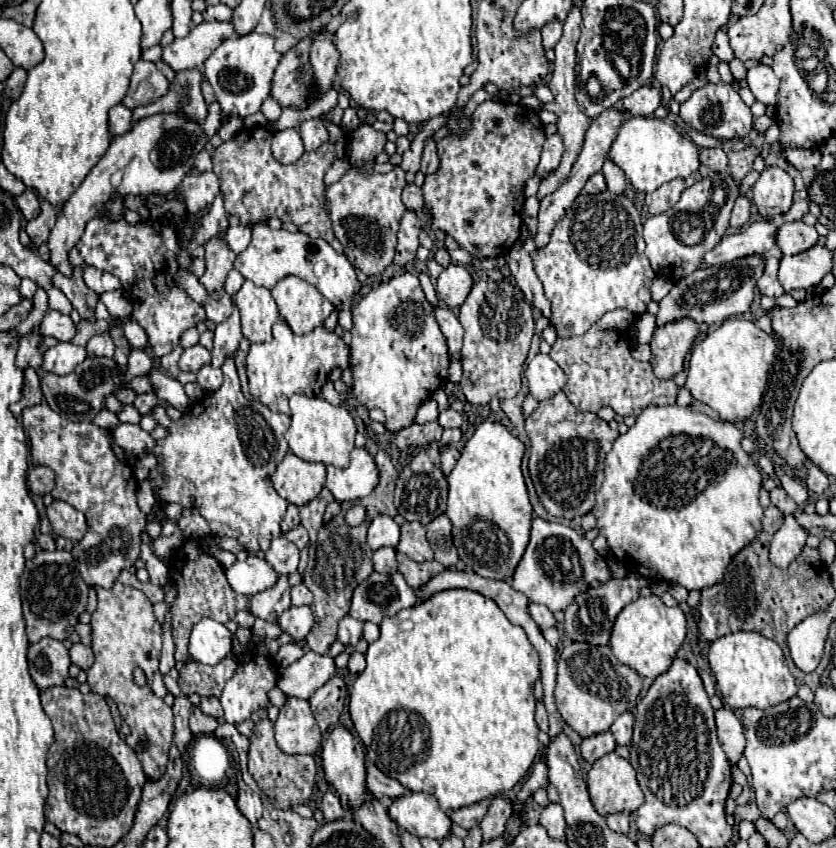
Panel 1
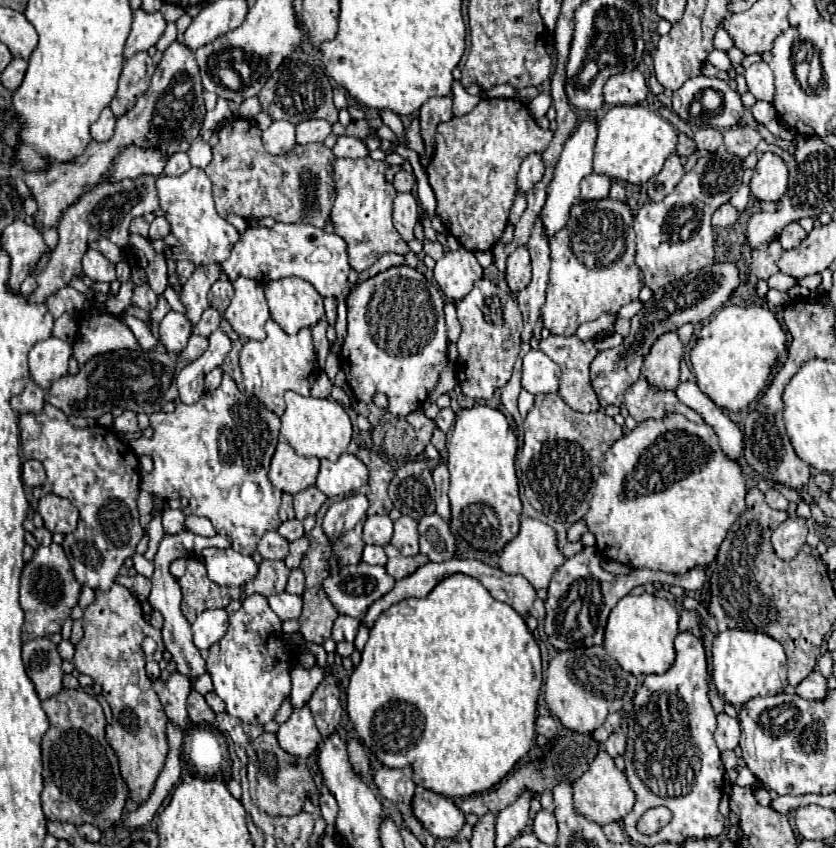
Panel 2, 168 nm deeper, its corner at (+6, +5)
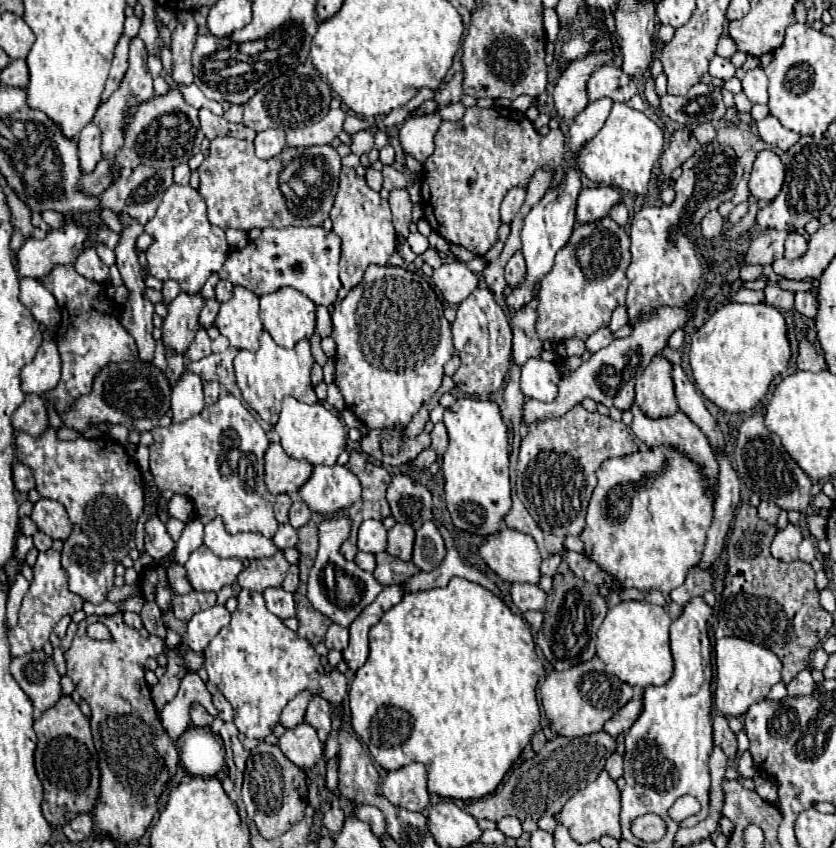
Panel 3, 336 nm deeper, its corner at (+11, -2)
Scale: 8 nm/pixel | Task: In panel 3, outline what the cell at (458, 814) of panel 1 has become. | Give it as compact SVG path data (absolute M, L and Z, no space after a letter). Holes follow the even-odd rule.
M606 731L578 739L554 737L530 761L514 765L498 785L496 793L472 801L466 811L476 819L490 821L500 821L508 815L518 817L520 821L526 817L538 821L542 815L556 815L578 789L584 789L592 779L596 779L596 775L600 775L612 751L616 751L616 737Z

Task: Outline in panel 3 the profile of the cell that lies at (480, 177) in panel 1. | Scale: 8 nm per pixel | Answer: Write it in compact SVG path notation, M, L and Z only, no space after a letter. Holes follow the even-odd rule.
M470 107L466 109L460 121L442 121L436 133L436 149L426 159L422 171L422 203L424 203L424 219L430 227L440 233L448 243L456 243L466 247L472 253L484 255L498 241L500 227L500 203L510 187L526 187L528 179L532 179L536 169L558 169L564 159L564 135L560 129L552 129L546 137L542 137L532 121L528 121L528 133L520 127L522 115L516 111L490 107Z

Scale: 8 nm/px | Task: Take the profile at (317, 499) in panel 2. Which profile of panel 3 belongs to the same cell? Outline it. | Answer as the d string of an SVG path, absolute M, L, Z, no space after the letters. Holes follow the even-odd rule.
M296 497L294 503L292 503L292 507L290 507L290 525L298 529L298 527L302 527L302 525L308 523L310 515L312 515L312 511L308 509L308 505L302 499Z

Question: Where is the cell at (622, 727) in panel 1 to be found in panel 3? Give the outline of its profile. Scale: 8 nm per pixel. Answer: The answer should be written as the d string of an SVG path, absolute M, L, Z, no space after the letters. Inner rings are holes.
M614 753L612 757L608 757L608 761L606 761L606 767L604 767L606 771L608 771L608 775L616 781L618 777L622 777L622 755L618 755L618 753Z

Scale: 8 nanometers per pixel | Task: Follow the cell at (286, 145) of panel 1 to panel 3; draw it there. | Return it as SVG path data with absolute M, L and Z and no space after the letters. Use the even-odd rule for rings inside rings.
M282 129L262 131L256 135L254 145L256 145L256 157L258 159L272 159L272 157L280 155L280 151L286 147L284 131Z

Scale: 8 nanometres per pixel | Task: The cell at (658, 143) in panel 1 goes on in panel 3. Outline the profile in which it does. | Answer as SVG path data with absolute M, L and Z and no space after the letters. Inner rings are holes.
M614 103L604 127L594 139L588 141L588 147L580 149L576 163L580 171L594 183L610 185L634 195L644 195L652 177L654 163L662 155L662 147L664 133L648 115L630 109L626 103Z

